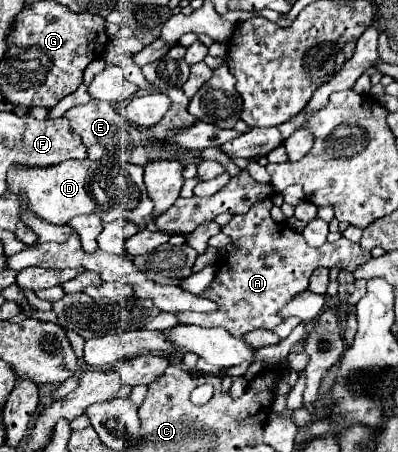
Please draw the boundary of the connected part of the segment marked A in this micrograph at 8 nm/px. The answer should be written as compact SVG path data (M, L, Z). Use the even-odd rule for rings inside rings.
M264 199L262 203L256 203L246 215L234 215L230 219L230 223L224 225L222 233L230 237L230 243L238 251L236 251L236 255L226 257L224 263L220 263L216 267L214 281L202 293L202 297L214 301L218 305L218 309L214 313L176 313L176 319L180 323L198 325L198 327L224 327L228 333L232 333L232 337L242 337L244 333L250 333L254 329L274 329L282 321L276 315L278 309L284 307L294 295L308 289L308 279L314 269L318 269L318 267L332 269L334 265L342 265L344 269L354 271L356 267L360 267L372 259L372 255L368 251L362 251L362 247L358 243L352 243L344 237L340 237L336 243L326 243L324 247L314 249L314 247L306 245L306 241L300 233L296 233L294 229L288 229L286 223L272 221L270 209L272 209L272 201Z

